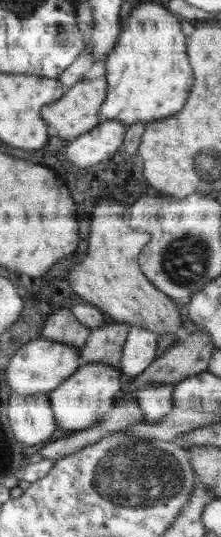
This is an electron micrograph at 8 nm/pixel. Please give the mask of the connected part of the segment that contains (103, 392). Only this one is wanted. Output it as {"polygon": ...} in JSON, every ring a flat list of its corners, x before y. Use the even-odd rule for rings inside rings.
{"polygon":[[107,364,80,366,68,379,48,393,55,422,59,428,82,431,97,425,114,404,116,394,126,387,127,379,119,369]]}

